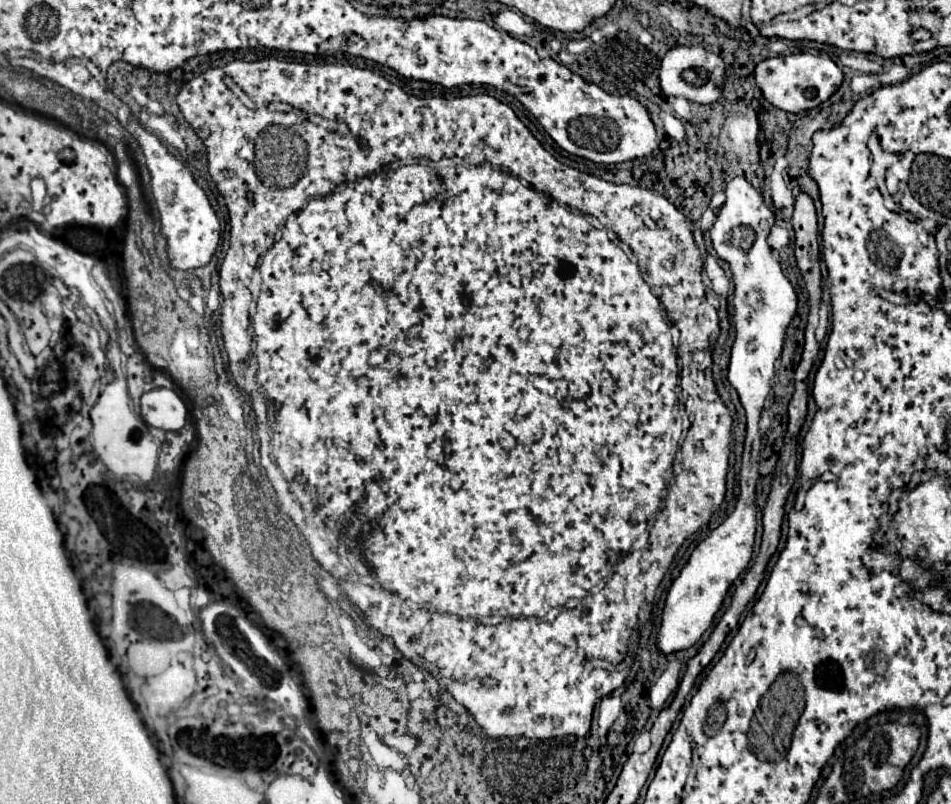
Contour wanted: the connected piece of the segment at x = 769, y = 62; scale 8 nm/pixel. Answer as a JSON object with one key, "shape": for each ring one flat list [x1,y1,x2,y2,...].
{"shape":[[802,52,764,59,762,63,756,65,754,77,764,99,788,113,800,113,818,107,838,91,844,79,838,65,825,52]]}

